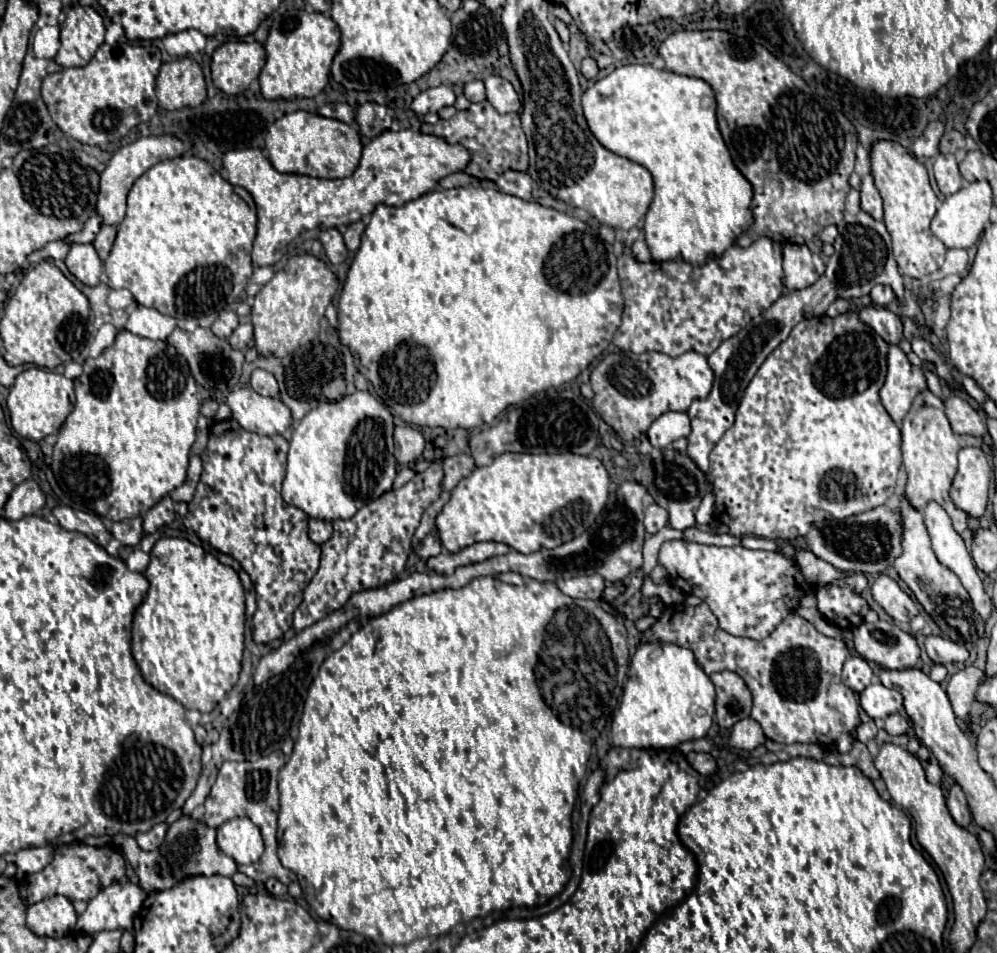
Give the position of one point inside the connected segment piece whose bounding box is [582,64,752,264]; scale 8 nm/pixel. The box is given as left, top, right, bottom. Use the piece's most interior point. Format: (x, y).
(666, 122)

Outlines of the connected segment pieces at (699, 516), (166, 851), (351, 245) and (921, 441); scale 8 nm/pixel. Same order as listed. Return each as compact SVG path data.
M708 490L708 494L704 496L698 512L696 512L696 522L698 526L706 526L712 522L712 510L714 510L714 498L712 498L712 492Z
M188 816L178 818L166 834L166 842L156 850L156 852L142 852L142 848L136 844L132 836L126 834L116 834L114 838L116 848L120 848L126 856L126 860L132 864L134 872L140 878L140 886L146 892L158 892L174 886L180 882L184 876L196 876L196 874L222 874L222 876L232 876L236 872L236 862L228 856L224 856L218 846L216 846L216 830L208 828L202 820L192 820Z
M354 222L344 230L342 236L344 236L344 244L348 250L356 250L360 246L360 236L362 236L364 228L366 228L364 222Z
M922 390L914 398L914 404L908 410L908 414L904 418L904 424L902 424L902 454L904 454L904 468L906 468L906 474L908 474L908 482L906 482L908 500L918 510L922 510L930 500L938 502L950 514L954 530L958 534L962 534L966 530L968 516L952 504L952 500L948 496L948 490L950 490L952 478L956 474L956 466L958 466L956 454L958 454L958 450L964 448L964 446L974 446L976 438L981 437L952 432L952 428L948 424L948 418L944 414L942 398L934 396L930 390Z

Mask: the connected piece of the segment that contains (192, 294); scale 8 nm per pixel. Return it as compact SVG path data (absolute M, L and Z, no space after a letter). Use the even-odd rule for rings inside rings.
M178 156L162 160L146 170L128 194L128 210L118 226L116 242L104 270L110 288L126 288L138 304L156 308L176 320L216 316L236 296L240 296L252 278L252 242L256 236L256 204L252 196L226 182L206 160L196 156Z

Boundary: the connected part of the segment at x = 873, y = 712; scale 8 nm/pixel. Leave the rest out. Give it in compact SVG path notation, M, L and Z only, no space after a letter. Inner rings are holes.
M874 682L860 694L860 706L870 718L884 720L886 716L902 710L902 694L882 686L880 682Z

